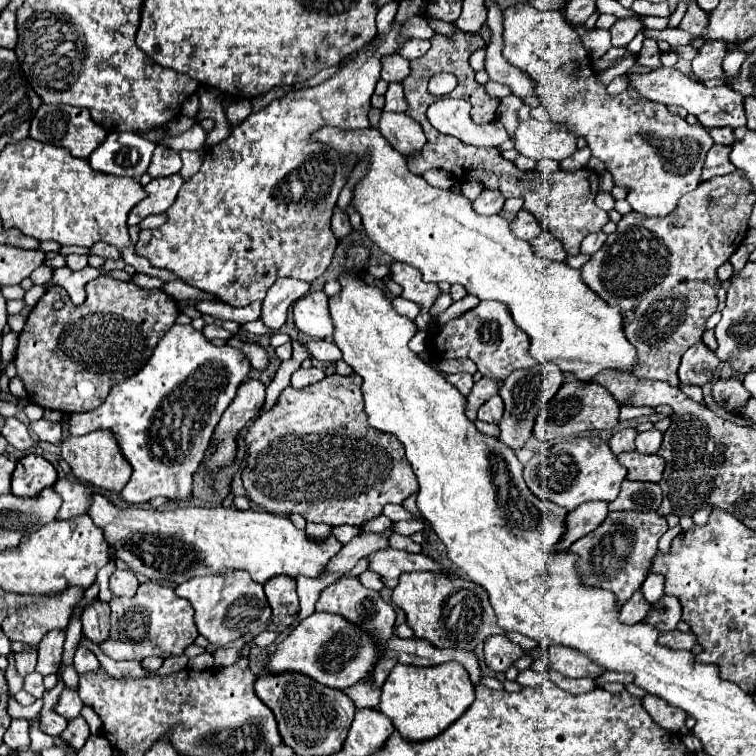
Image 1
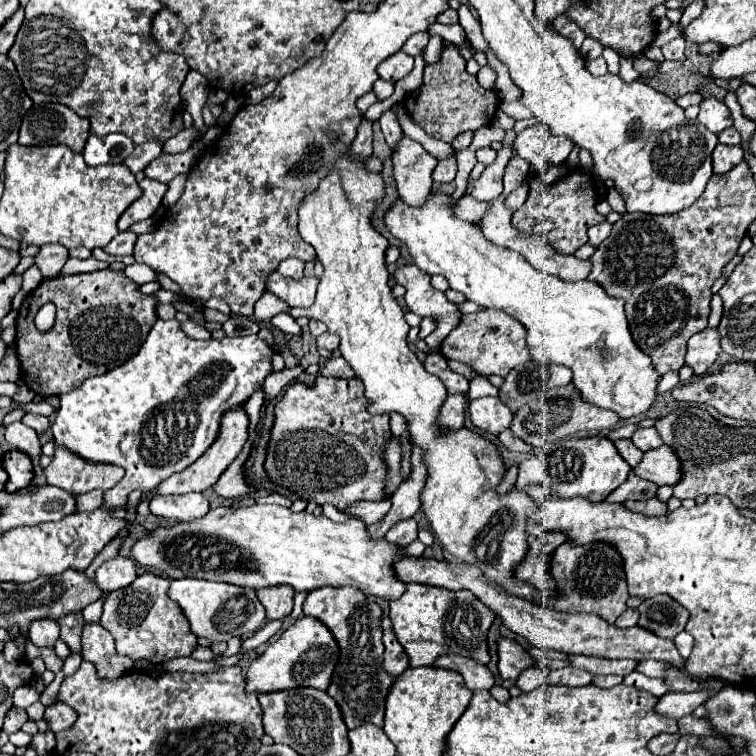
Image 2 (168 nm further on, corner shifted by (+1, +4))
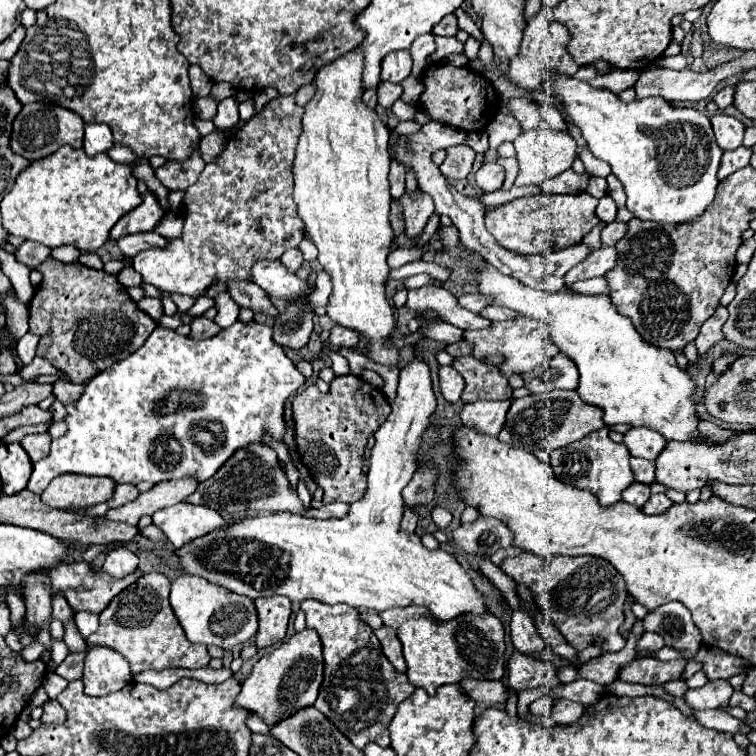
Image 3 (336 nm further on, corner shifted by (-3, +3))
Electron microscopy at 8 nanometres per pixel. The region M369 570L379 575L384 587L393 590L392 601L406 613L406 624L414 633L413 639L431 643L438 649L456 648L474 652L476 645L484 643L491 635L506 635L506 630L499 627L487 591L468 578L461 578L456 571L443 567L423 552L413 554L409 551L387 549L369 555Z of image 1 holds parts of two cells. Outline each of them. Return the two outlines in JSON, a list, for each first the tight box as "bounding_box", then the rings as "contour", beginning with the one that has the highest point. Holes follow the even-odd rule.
[{"bounding_box":[369,549,458,590],"contour":[[[387,549],[369,555],[369,570],[379,575],[384,587],[394,590],[400,575],[410,572],[432,572],[446,574],[449,578],[458,578],[458,573],[443,567],[423,552],[413,554],[409,551]]]},{"bounding_box":[391,572,506,652],"contour":[[[410,572],[400,575],[391,599],[406,613],[406,624],[414,633],[413,639],[431,643],[438,649],[456,648],[474,652],[476,645],[491,635],[506,635],[499,627],[487,591],[468,578],[449,578],[446,574]]]}]

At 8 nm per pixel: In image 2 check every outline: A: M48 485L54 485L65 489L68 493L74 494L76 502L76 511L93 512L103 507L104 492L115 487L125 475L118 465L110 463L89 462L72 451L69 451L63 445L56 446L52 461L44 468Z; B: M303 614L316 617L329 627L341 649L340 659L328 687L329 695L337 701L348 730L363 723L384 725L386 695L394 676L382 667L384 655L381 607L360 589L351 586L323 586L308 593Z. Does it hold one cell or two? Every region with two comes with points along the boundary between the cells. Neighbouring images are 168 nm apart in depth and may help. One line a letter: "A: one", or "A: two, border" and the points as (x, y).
A: two, border (103, 492), (100, 489), (94, 489), (74, 494)
B: one

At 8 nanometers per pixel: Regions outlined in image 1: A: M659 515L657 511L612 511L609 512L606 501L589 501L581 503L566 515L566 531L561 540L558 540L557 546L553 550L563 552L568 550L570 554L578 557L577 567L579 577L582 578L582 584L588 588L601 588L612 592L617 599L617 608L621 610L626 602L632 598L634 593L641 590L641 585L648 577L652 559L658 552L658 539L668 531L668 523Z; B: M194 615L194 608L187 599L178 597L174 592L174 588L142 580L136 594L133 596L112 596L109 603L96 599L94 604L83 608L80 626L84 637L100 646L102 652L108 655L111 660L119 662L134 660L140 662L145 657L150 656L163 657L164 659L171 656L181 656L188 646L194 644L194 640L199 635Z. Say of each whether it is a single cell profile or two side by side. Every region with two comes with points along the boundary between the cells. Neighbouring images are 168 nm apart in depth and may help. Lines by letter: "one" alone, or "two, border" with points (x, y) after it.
A: two, border (609, 512), (595, 528), (578, 538), (566, 549)
B: two, border (109, 603), (109, 634), (100, 646)

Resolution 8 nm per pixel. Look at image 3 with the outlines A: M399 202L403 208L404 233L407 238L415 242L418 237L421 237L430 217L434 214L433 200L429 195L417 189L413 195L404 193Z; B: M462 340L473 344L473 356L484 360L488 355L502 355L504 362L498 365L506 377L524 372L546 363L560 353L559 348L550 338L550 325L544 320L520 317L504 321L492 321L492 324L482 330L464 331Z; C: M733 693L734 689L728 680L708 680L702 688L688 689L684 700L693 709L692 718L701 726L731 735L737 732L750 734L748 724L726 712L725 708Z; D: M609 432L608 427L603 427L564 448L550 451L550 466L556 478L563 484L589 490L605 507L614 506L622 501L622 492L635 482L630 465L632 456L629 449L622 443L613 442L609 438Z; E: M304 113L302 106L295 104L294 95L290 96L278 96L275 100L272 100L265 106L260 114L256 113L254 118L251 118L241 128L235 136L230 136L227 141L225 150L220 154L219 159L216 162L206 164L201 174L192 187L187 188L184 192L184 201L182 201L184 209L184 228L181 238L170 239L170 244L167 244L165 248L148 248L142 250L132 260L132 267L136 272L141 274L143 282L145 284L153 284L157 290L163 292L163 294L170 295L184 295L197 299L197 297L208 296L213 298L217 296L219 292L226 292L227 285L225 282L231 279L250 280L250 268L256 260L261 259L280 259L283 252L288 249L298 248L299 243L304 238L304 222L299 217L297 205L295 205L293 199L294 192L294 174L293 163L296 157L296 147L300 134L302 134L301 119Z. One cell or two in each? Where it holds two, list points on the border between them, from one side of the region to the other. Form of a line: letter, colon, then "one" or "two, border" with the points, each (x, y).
A: one
B: one
C: two, border (724, 708), (716, 707), (693, 710)
D: one
E: one

